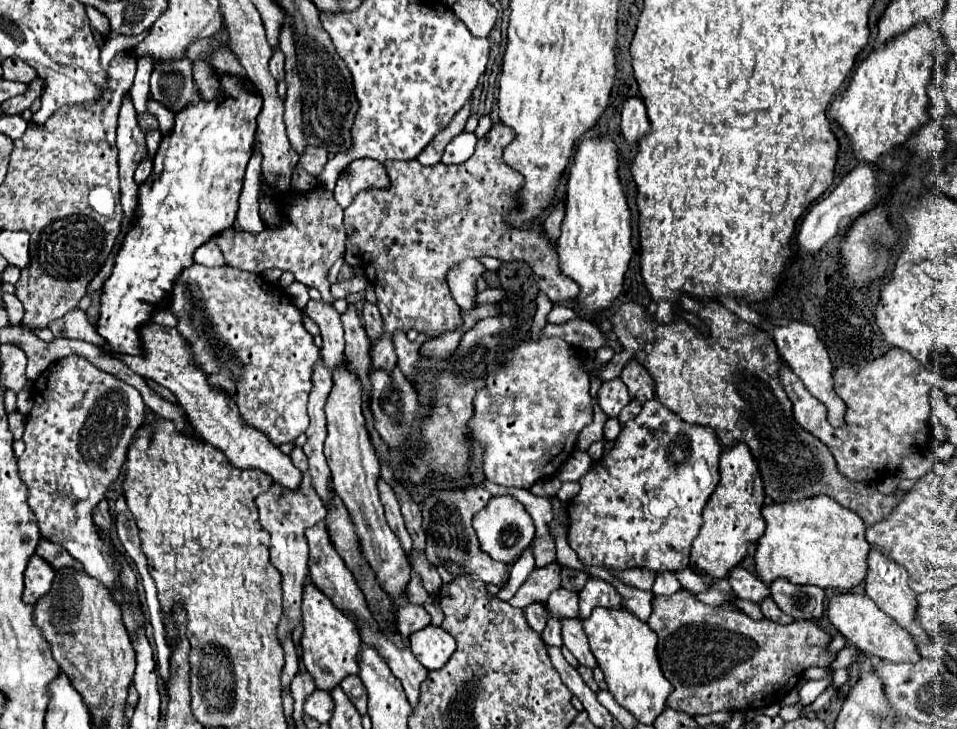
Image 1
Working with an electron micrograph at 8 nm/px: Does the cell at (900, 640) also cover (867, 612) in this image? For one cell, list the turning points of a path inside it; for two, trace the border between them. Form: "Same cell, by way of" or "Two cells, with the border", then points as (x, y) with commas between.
Same cell, by way of (879, 625)

